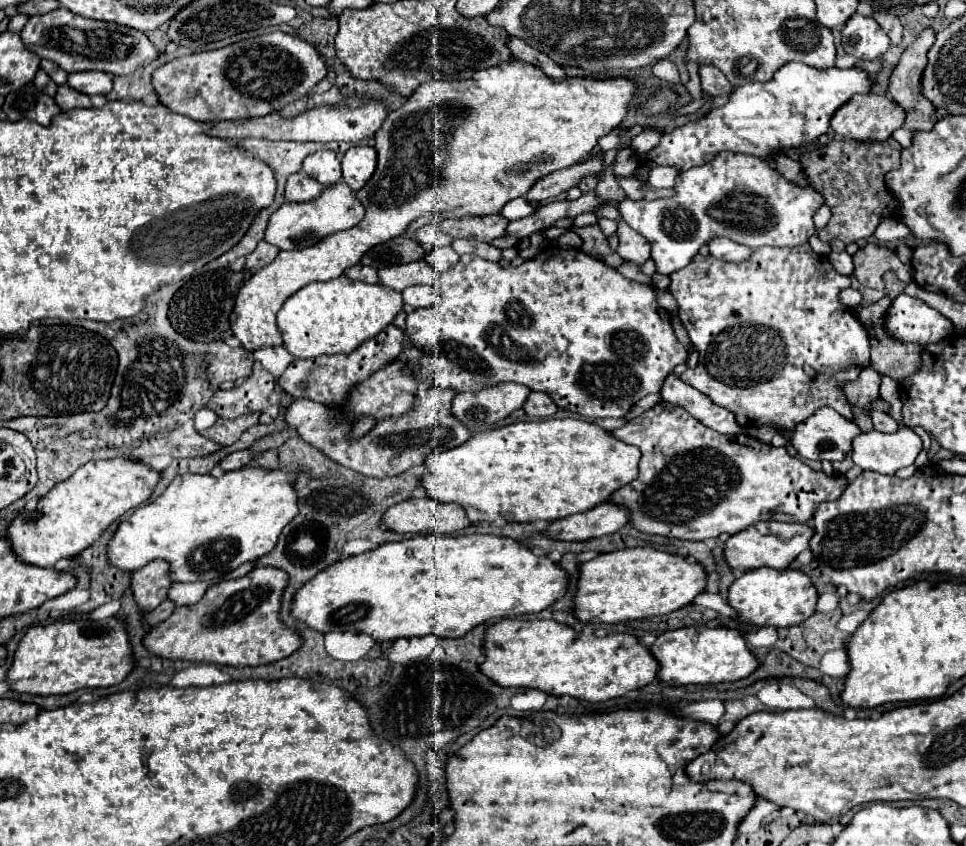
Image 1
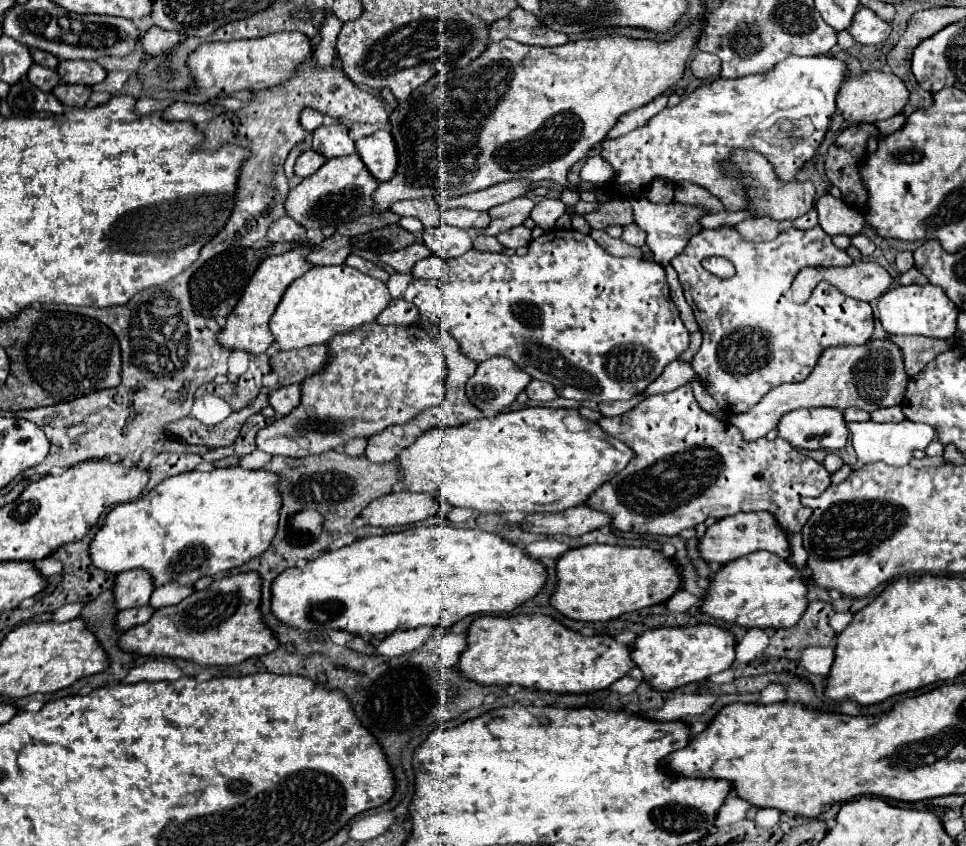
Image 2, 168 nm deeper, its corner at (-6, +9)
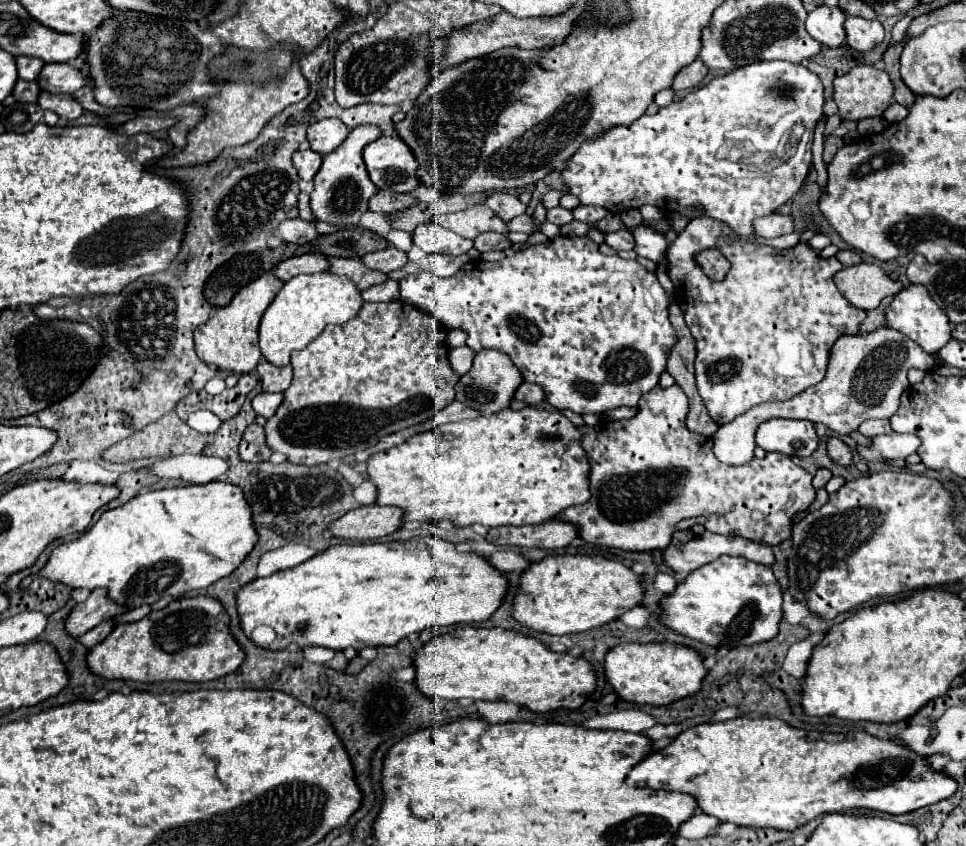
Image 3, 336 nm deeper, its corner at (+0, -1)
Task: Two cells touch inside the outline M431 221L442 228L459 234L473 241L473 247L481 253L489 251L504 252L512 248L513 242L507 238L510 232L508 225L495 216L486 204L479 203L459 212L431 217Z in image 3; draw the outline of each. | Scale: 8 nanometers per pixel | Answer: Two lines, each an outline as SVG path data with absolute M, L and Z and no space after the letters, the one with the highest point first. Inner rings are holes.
M483 203L470 206L459 212L433 215L431 221L471 241L483 233L494 232L505 236L510 232L508 225L502 223L502 220L495 216L494 211L490 211L490 208L487 208Z
M494 232L483 233L483 235L473 240L473 247L477 248L481 253L486 253L491 250L500 250L500 252L504 252L512 248L512 245L513 242L507 238L507 235L504 236L504 234Z

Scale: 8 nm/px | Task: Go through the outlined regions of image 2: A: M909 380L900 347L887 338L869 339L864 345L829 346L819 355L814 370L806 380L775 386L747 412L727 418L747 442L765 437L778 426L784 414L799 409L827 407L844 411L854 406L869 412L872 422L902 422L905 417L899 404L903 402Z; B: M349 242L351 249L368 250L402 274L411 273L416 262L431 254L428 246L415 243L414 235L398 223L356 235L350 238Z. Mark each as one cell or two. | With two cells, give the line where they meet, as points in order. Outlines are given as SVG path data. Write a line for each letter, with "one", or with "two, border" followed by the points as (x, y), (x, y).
A: two, border (898, 405), (880, 407), (870, 413)
B: two, border (414, 243), (406, 245), (401, 249), (385, 252), (379, 257)

